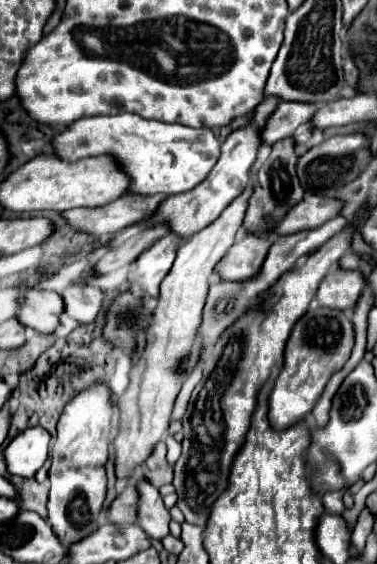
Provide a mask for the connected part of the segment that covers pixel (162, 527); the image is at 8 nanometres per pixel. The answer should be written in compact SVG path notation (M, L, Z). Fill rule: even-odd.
M144 477L136 483L136 489L140 491L140 507L136 515L136 523L146 531L150 539L162 539L168 535L168 521L170 513L164 509L162 495L152 483L148 483Z

